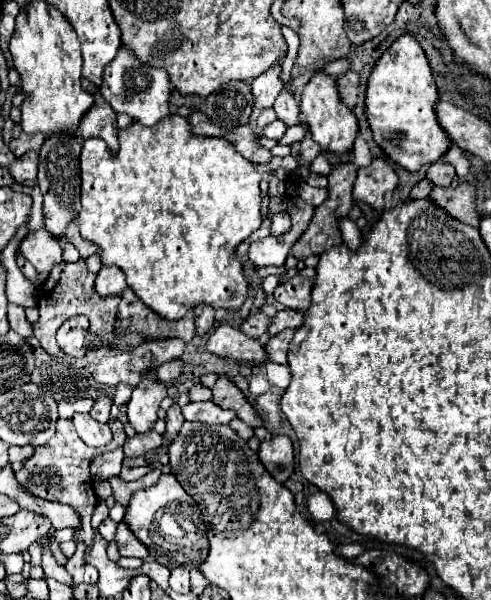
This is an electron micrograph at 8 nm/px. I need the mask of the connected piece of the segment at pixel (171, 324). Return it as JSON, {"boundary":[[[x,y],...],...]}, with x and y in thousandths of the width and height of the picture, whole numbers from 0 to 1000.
{"boundary":[[[253,482],[248,502],[240,508],[240,535],[236,535],[236,578],[240,582],[269,582],[277,578],[269,568],[289,562],[314,562],[314,565],[338,565],[338,562],[363,562],[371,568],[387,568],[395,562],[395,515],[379,522],[371,532],[342,535],[301,515],[285,502],[285,495],[269,482]]]}

